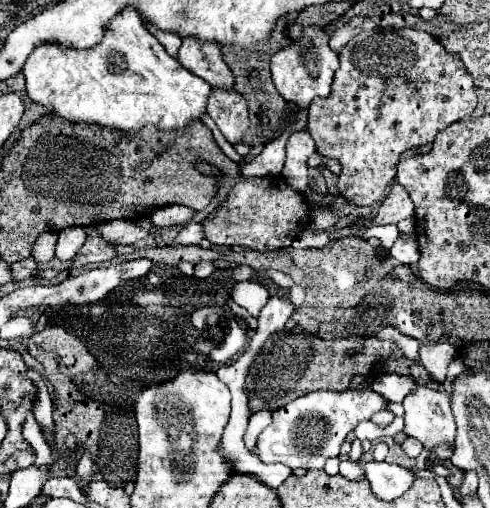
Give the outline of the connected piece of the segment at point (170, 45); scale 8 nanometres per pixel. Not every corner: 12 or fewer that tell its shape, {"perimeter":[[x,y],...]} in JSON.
{"perimeter":[[146,18],[144,24],[158,38],[172,58],[176,58],[182,38],[178,34],[152,26]]}

